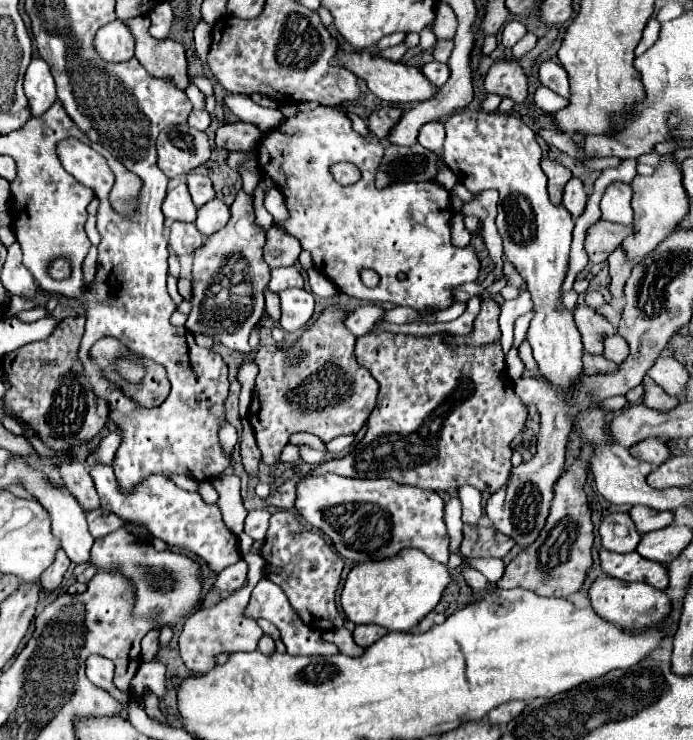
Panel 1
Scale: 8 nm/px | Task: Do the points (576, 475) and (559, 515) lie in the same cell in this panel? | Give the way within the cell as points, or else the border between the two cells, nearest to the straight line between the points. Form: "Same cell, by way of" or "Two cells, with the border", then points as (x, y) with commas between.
Same cell, by way of (559, 509)

